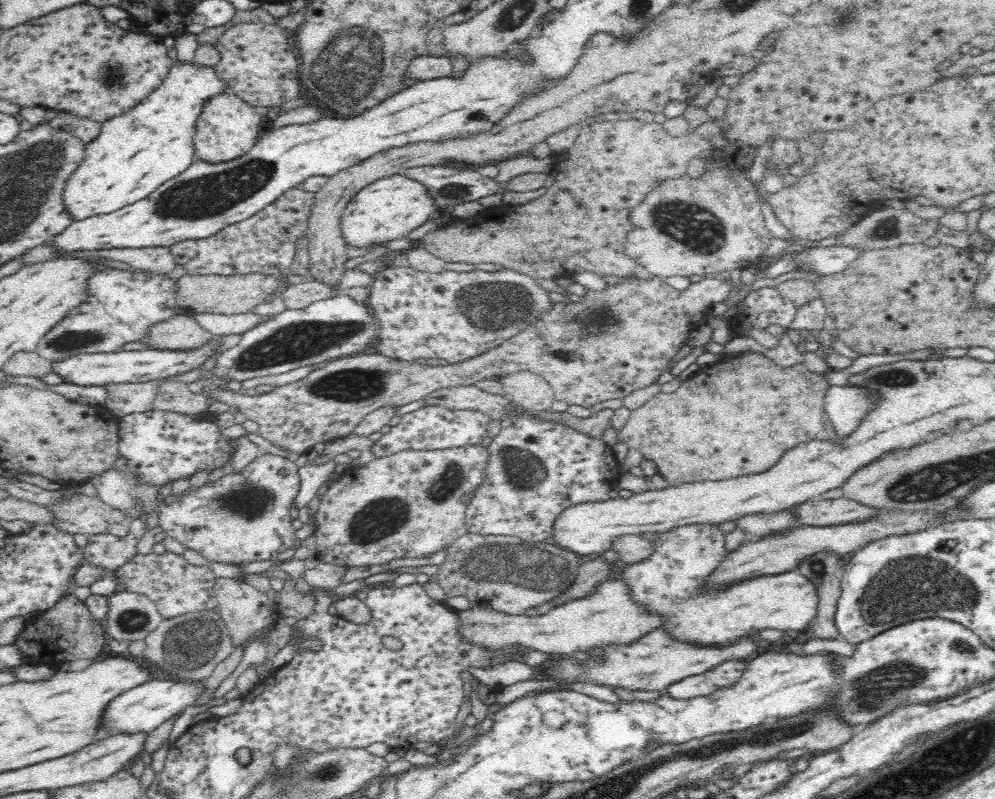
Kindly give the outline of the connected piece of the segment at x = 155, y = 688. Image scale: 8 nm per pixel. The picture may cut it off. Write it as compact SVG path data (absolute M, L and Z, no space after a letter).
M150 679L140 686L135 686L130 690L120 694L108 704L108 710L104 710L104 718L100 720L99 729L110 732L110 735L120 733L122 735L133 735L144 733L150 734L160 724L178 714L180 710L185 710L187 706L194 704L194 700L204 692L203 686L191 683L191 681L174 681L174 679Z

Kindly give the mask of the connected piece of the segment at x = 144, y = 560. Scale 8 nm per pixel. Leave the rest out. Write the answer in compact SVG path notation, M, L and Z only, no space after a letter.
M165 551L162 554L137 554L131 560L116 568L112 576L118 581L117 591L142 594L152 600L158 607L162 618L174 618L184 613L216 610L218 601L214 574L208 567L193 566L183 555Z

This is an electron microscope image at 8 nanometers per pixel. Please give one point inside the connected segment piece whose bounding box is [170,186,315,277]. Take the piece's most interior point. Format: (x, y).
(265, 243)

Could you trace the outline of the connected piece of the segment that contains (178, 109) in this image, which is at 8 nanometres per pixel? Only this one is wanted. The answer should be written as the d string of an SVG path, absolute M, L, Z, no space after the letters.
M174 62L174 66L169 70L168 76L164 79L164 82L156 89L153 90L148 97L145 97L140 104L132 107L127 113L120 116L111 118L102 123L100 134L98 138L92 140L85 145L85 155L82 162L78 165L78 168L72 173L72 176L68 178L64 190L62 190L62 201L64 201L64 209L70 213L70 219L72 221L81 221L90 218L92 215L101 215L120 210L125 206L138 202L148 195L151 195L159 186L162 186L164 182L182 174L192 162L194 162L194 144L192 144L192 136L195 134L196 122L198 120L200 112L202 112L202 106L213 97L216 97L220 92L227 90L226 83L216 77L216 71L213 67L196 67L192 63L180 63Z

